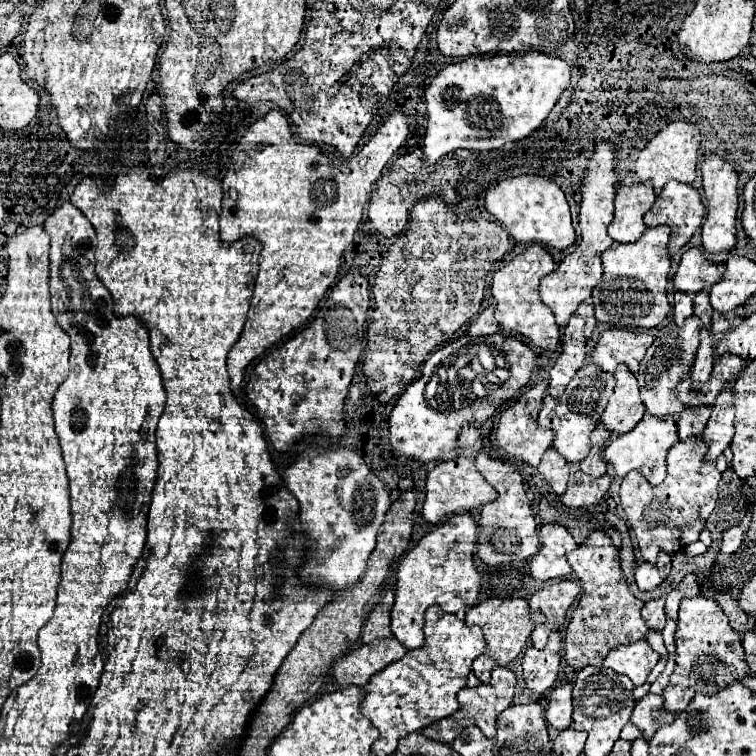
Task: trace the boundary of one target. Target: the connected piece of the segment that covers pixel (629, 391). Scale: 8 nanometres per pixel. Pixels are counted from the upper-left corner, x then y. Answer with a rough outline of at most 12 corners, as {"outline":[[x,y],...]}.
{"outline":[[618,365],[600,423],[622,435],[644,417],[636,377]]}

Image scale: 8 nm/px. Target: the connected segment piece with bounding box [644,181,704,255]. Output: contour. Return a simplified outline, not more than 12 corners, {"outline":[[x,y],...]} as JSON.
{"outline":[[668,181],[644,215],[666,225],[674,255],[702,225],[704,205],[692,185]]}

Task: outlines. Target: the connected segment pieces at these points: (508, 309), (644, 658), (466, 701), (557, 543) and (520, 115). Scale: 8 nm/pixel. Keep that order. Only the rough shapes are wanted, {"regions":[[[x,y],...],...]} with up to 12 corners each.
{"regions":[[[532,245],[492,279],[494,317],[554,351],[560,329],[538,285],[550,253]],[[642,639],[612,649],[604,667],[646,683],[658,659]],[[496,667],[490,683],[458,691],[462,717],[496,735],[510,707],[516,676]],[[566,527],[540,529],[534,579],[566,579],[566,553],[578,545]],[[548,53],[468,57],[426,89],[422,151],[536,131],[570,83]]]}

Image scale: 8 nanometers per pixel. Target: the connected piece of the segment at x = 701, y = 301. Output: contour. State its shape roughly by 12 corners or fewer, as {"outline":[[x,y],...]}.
{"outline":[[698,291],[694,299],[694,315],[708,325],[714,311],[708,291]]}

